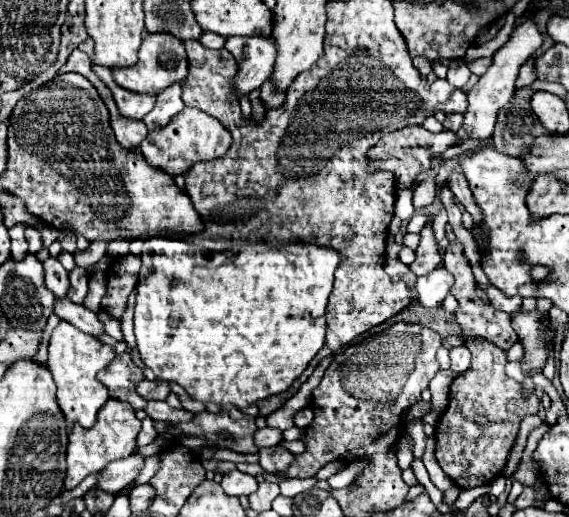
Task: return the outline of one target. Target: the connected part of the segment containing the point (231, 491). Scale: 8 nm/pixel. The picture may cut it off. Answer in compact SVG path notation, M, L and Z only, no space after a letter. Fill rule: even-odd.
M235 468L223 476L221 486L229 496L249 496L257 490L257 480L255 480L255 476L245 474Z

